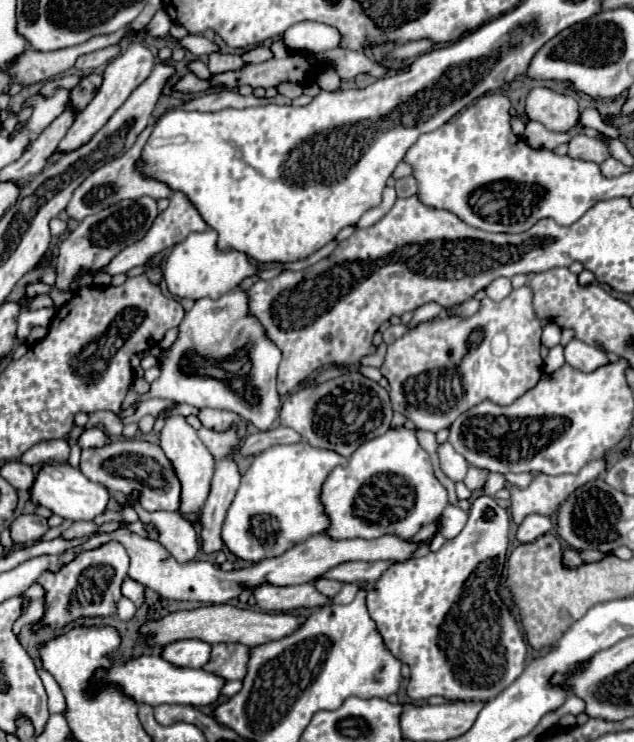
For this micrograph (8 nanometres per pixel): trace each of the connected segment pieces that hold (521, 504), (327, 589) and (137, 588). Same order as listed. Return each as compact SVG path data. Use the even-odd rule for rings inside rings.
M593 460L591 464L587 464L585 468L581 468L575 474L561 474L561 476L547 476L547 474L535 474L533 482L527 488L515 488L509 482L505 484L505 488L511 490L511 516L515 520L515 524L521 524L529 514L543 514L543 516L553 516L559 508L559 504L563 504L563 500L575 492L579 486L595 480L601 472L605 470L605 460Z
M317 580L315 586L321 594L325 594L329 598L333 598L343 588L343 584L339 584L339 580Z
M125 578L123 586L121 586L121 592L125 598L129 598L135 606L141 606L143 604L143 586L141 584L135 584L135 580L131 578Z

